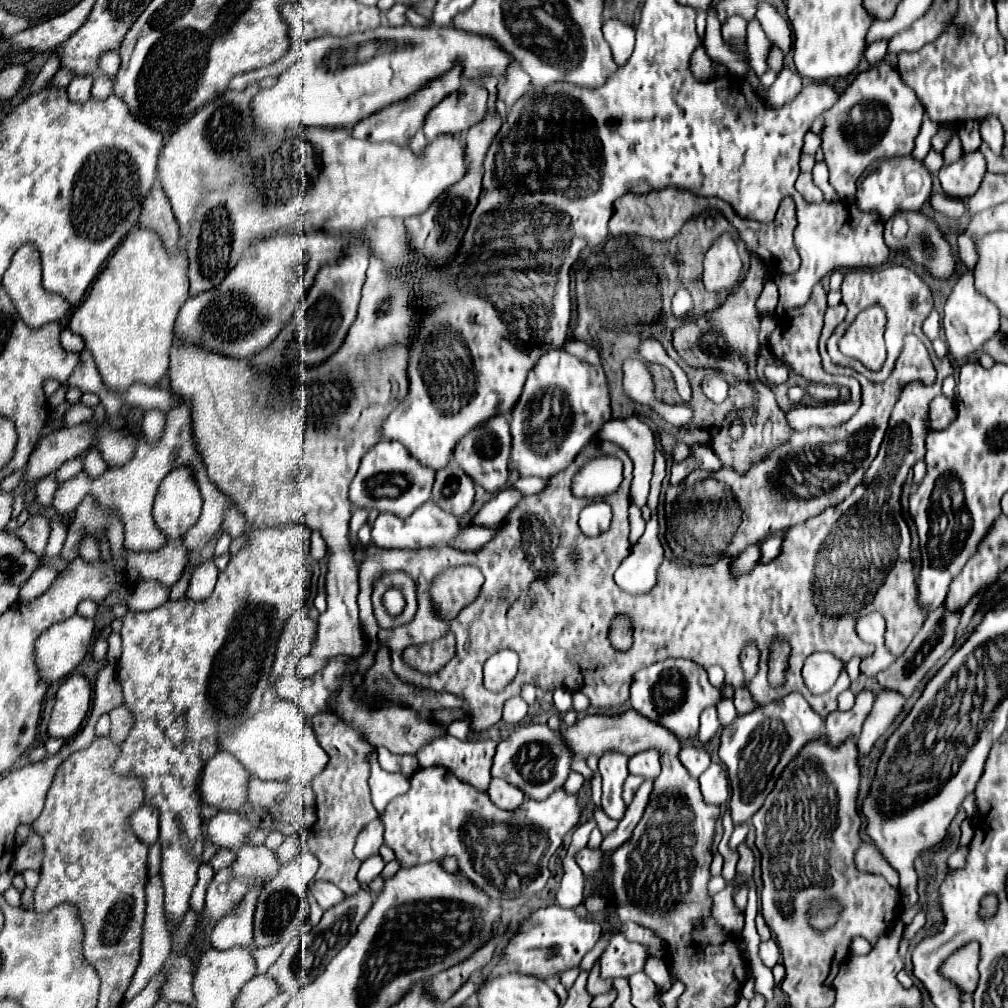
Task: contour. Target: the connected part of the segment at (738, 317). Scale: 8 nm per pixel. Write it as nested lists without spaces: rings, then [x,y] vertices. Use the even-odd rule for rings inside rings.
[[[754,258],[746,278],[734,290],[734,296],[728,296],[728,300],[716,312],[702,316],[702,320],[690,324],[686,320],[682,324],[684,328],[680,328],[674,336],[674,346],[686,364],[694,368],[714,368],[722,372],[732,372],[738,380],[750,382],[748,360],[754,358],[754,354],[758,354],[760,348],[756,340],[756,334],[760,332],[760,312],[756,310],[756,300],[762,292],[764,270],[766,268],[762,260]],[[736,362],[744,362],[746,366],[736,366]]]

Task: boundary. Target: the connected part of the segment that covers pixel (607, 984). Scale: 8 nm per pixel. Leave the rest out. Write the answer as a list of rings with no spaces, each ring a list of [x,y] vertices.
[[[598,962],[596,966],[590,970],[590,976],[588,976],[588,984],[586,984],[586,992],[594,998],[598,994],[606,994],[612,990],[612,980],[602,980],[600,978],[600,968],[598,968]]]

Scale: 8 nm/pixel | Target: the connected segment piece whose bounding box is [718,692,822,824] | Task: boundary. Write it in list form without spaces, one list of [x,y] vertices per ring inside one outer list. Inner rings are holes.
[[[792,692],[774,704],[766,704],[742,718],[736,718],[722,730],[722,744],[718,754],[728,768],[732,788],[730,808],[734,824],[746,822],[754,816],[754,812],[758,812],[766,796],[772,792],[782,770],[800,754],[800,748],[804,748],[804,744],[818,740],[820,736],[822,718],[812,710],[804,696],[800,696],[800,692]]]

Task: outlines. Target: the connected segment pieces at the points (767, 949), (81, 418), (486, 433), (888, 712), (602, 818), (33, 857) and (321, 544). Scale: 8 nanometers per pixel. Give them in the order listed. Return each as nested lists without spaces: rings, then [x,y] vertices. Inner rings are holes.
[[[766,940],[766,942],[760,942],[760,958],[762,962],[772,968],[778,960],[780,960],[780,948],[774,940]]]
[[[76,404],[74,408],[70,408],[68,412],[66,412],[66,416],[64,416],[64,426],[68,428],[68,426],[78,426],[78,424],[82,424],[82,422],[86,422],[86,420],[92,420],[92,416],[94,416],[94,410],[92,408],[88,408],[88,406],[84,406],[84,404]]]
[[[494,416],[486,422],[486,426],[480,426],[466,434],[460,444],[454,450],[454,458],[458,460],[460,468],[478,482],[486,492],[500,492],[500,488],[508,482],[508,456],[510,456],[512,436],[510,436],[510,424],[504,416]]]
[[[884,690],[884,692],[878,694],[874,708],[864,722],[862,734],[858,736],[858,756],[866,756],[872,750],[874,742],[888,730],[892,720],[902,710],[904,702],[906,702],[904,696],[890,692],[890,690]]]
[[[596,806],[594,808],[594,820],[596,820],[596,824],[598,824],[598,828],[602,830],[602,834],[606,836],[606,834],[610,834],[614,828],[616,828],[616,824],[618,822],[614,822],[612,818],[608,818],[604,812],[602,812],[602,808],[600,806]]]
[[[32,832],[26,840],[24,846],[18,848],[12,868],[16,872],[24,872],[24,870],[40,870],[44,857],[44,848],[42,848],[42,838]]]
[[[312,532],[312,538],[310,538],[310,556],[312,560],[322,560],[326,556],[326,542],[322,540],[322,534],[320,532]]]

